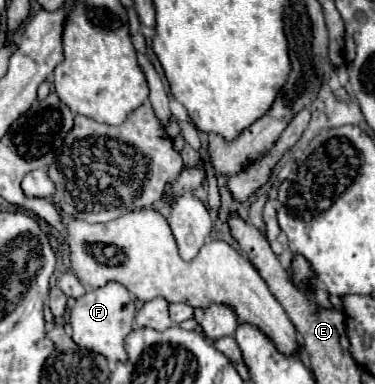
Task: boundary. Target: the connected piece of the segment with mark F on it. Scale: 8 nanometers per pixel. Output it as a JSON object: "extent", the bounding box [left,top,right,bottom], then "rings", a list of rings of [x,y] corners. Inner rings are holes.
{"extent":[70,281,136,361],"rings":[[[114,281],[106,283],[104,287],[88,291],[80,299],[76,299],[76,305],[70,311],[72,339],[84,349],[100,353],[110,361],[126,361],[128,355],[124,349],[124,339],[132,331],[134,317],[136,317],[136,307],[128,289]]]}

